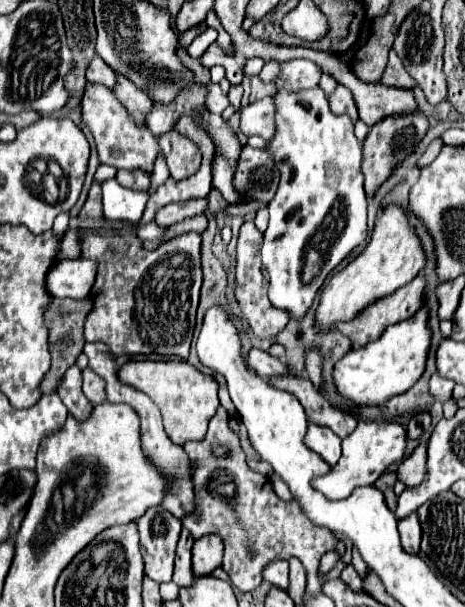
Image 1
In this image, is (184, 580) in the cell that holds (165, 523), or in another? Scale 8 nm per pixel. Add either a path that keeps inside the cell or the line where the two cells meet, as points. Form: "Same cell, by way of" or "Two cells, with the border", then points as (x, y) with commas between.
Two cells, with the border (172, 580), (174, 575), (174, 558), (176, 555), (176, 546), (182, 528)

